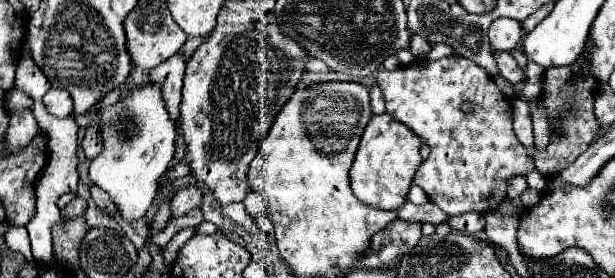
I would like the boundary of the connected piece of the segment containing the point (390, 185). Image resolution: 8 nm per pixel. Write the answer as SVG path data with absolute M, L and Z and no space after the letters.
M390 114L372 116L362 134L362 140L350 170L354 196L358 196L362 204L368 204L380 210L396 210L398 206L402 206L402 202L406 200L408 188L412 184L414 172L422 162L420 144L422 140L402 122L396 122L394 118L390 118Z

